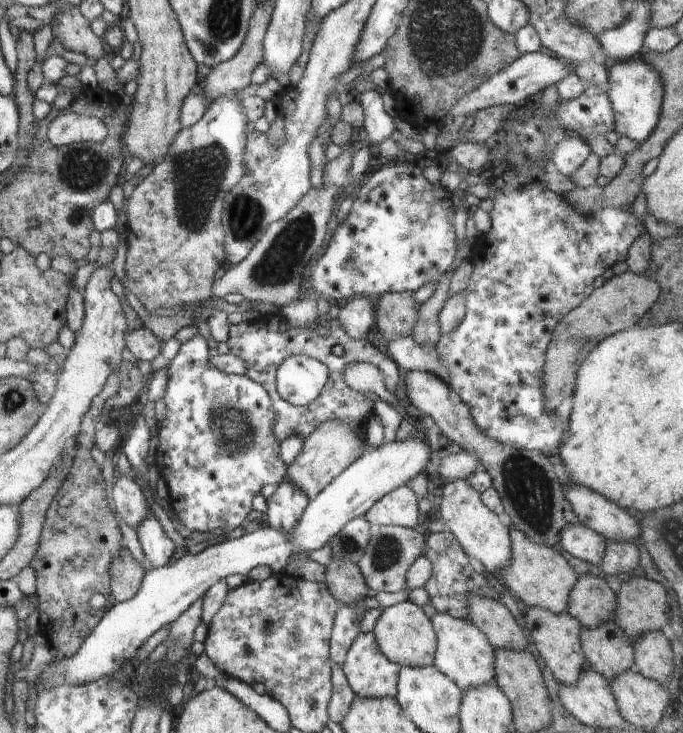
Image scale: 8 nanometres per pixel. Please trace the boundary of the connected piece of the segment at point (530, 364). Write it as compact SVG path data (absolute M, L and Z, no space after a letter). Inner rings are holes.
M510 179L503 188L499 188L494 196L490 198L493 202L493 208L489 212L492 220L490 230L471 246L471 256L468 260L474 264L474 270L470 277L470 282L466 292L466 312L462 322L456 326L456 330L448 332L448 334L441 334L438 342L435 343L436 352L440 354L442 364L448 370L449 387L458 393L462 402L468 406L474 424L478 426L478 430L482 434L486 434L490 440L496 440L500 444L508 444L517 449L528 449L530 451L540 452L542 455L550 456L558 451L560 444L562 444L562 437L565 436L566 429L559 427L558 416L556 414L548 414L546 406L544 406L544 360L546 360L546 350L552 340L554 329L558 326L564 316L579 304L585 302L586 298L590 296L593 291L592 284L594 279L602 276L604 271L612 267L617 262L626 260L628 250L632 246L632 242L645 232L647 229L644 224L632 214L632 208L602 208L596 210L592 216L582 216L578 214L572 205L567 202L565 197L558 196L552 190L543 186L539 180L527 182L519 179Z

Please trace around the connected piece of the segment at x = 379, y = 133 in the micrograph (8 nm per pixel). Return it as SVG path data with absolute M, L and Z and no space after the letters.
M369 89L363 92L360 103L364 110L363 127L375 152L378 145L396 130L396 125L393 118L386 114L382 96L378 90Z

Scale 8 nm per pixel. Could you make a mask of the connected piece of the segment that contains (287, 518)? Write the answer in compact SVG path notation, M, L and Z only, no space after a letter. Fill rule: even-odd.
M282 481L267 499L267 504L268 510L264 513L264 523L274 530L290 534L310 502L304 496L304 492L300 492L294 484Z

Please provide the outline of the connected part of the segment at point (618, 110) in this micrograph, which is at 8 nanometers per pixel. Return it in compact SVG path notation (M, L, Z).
M639 56L628 60L616 60L608 65L609 86L607 90L612 110L614 110L614 129L621 136L634 140L638 145L646 140L661 117L664 98L664 82L660 74L646 64Z

